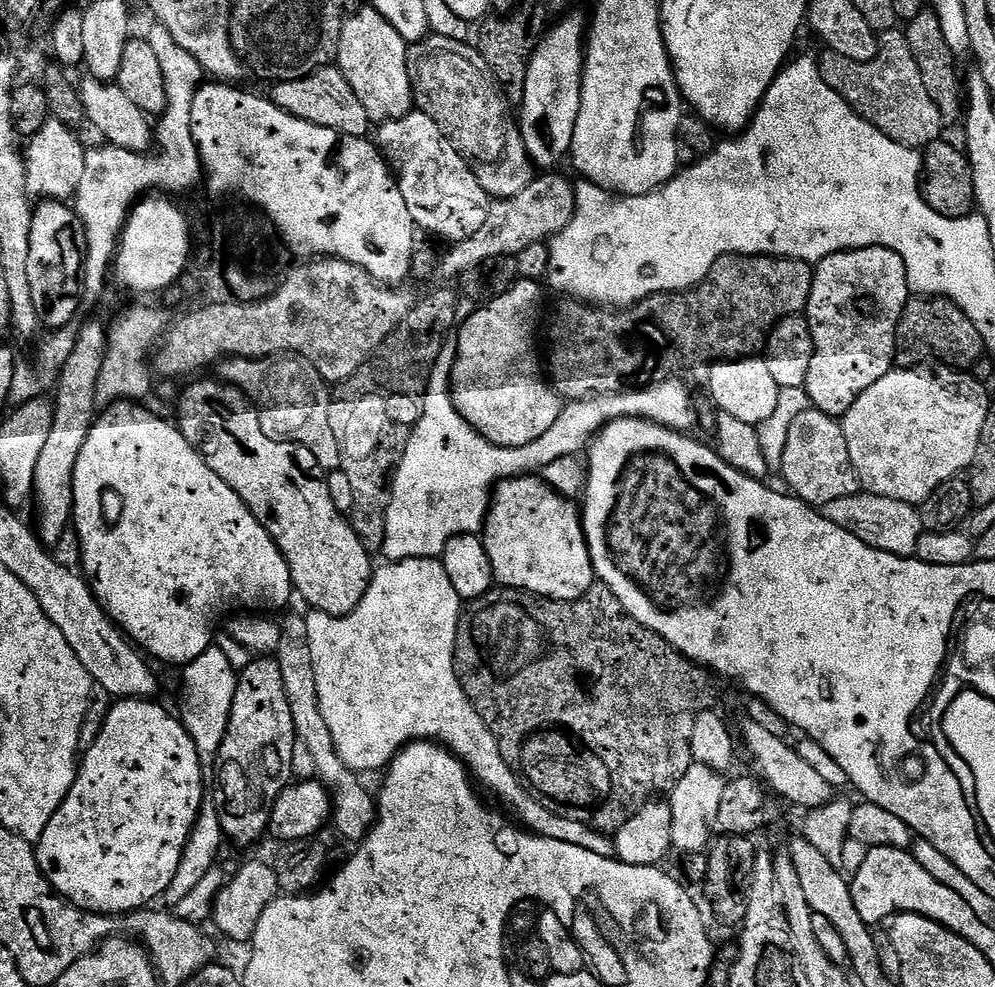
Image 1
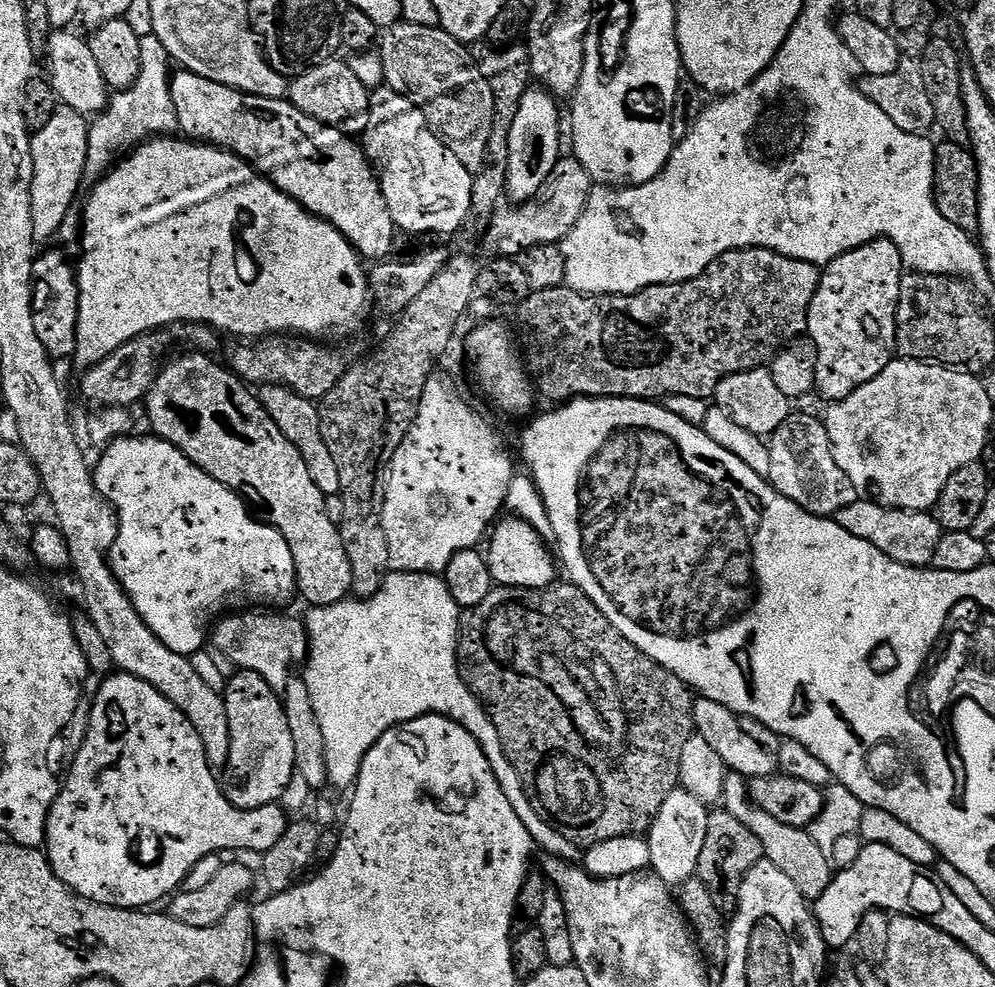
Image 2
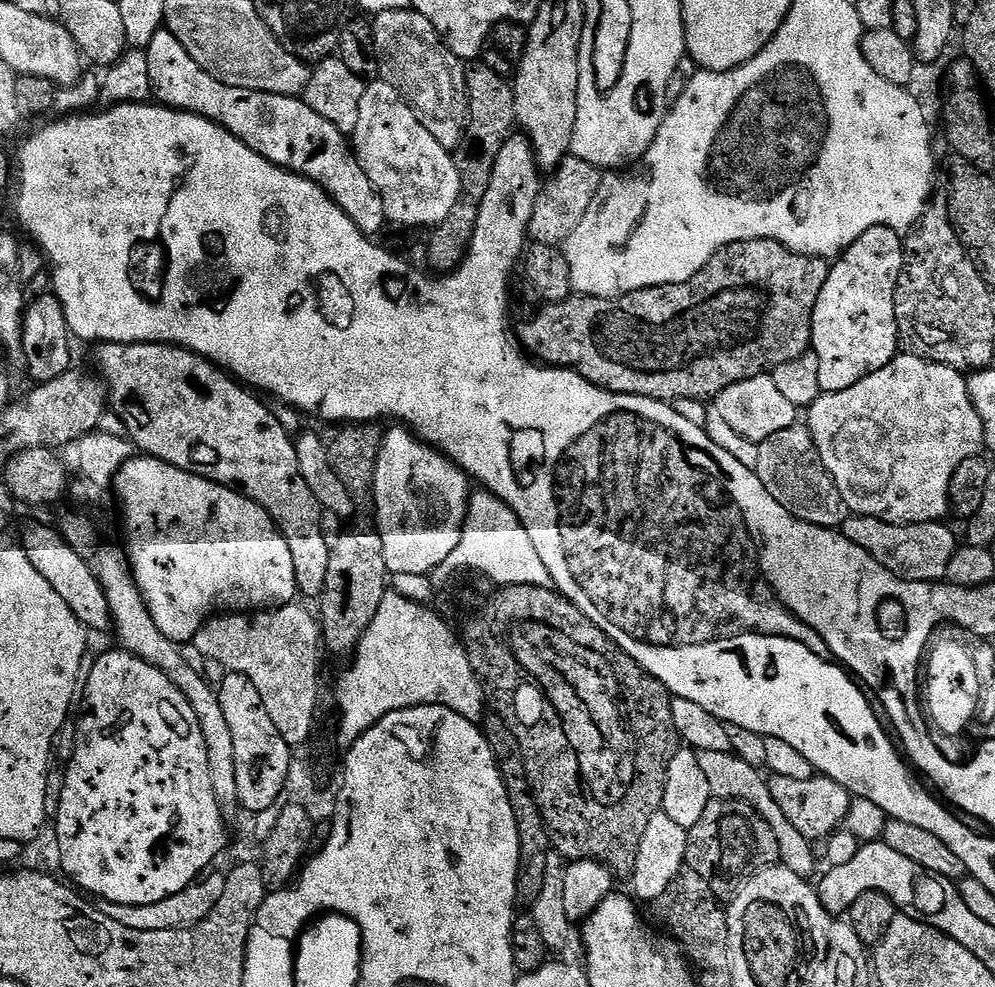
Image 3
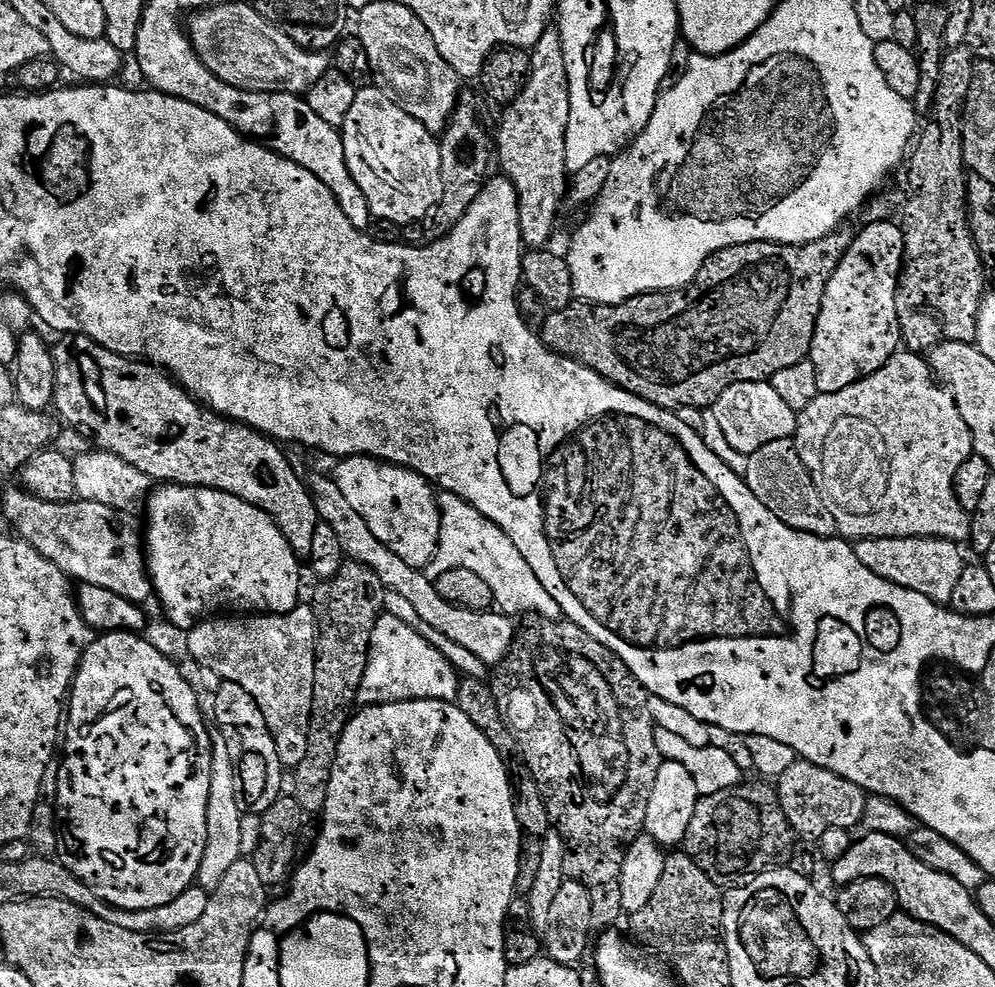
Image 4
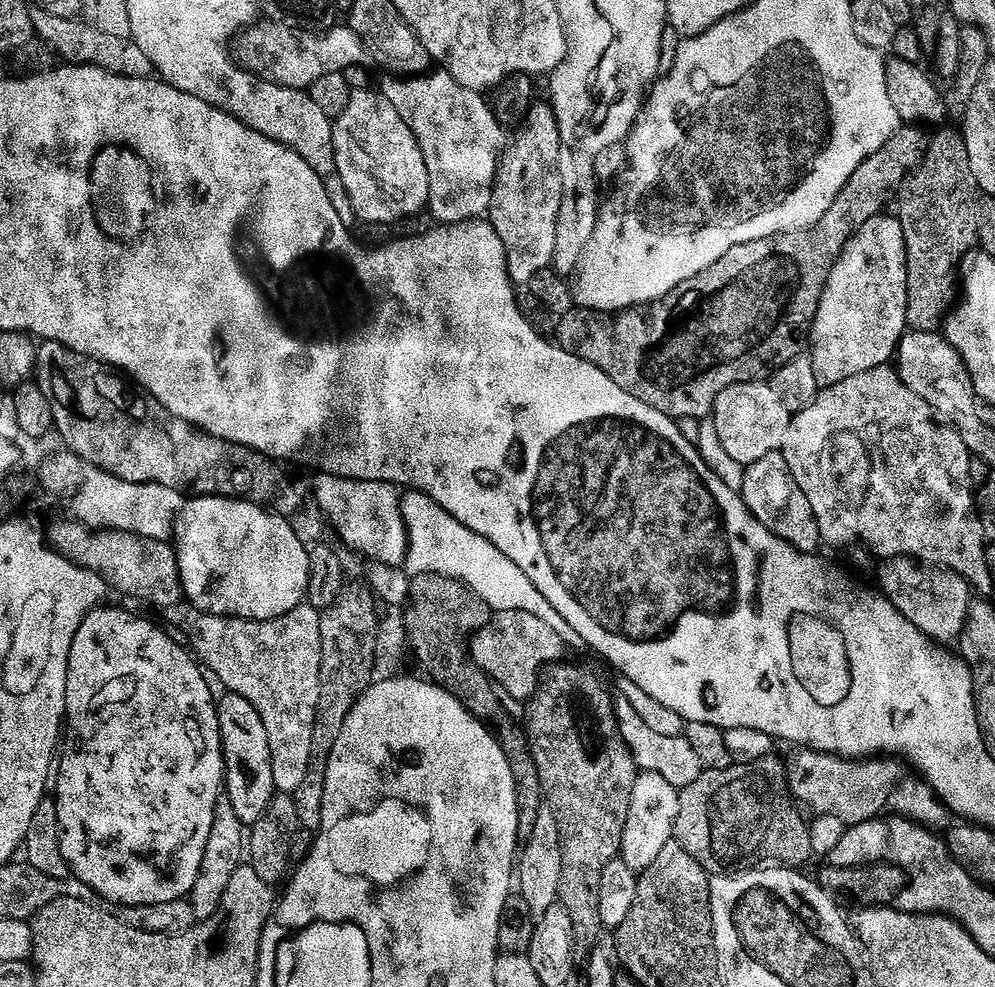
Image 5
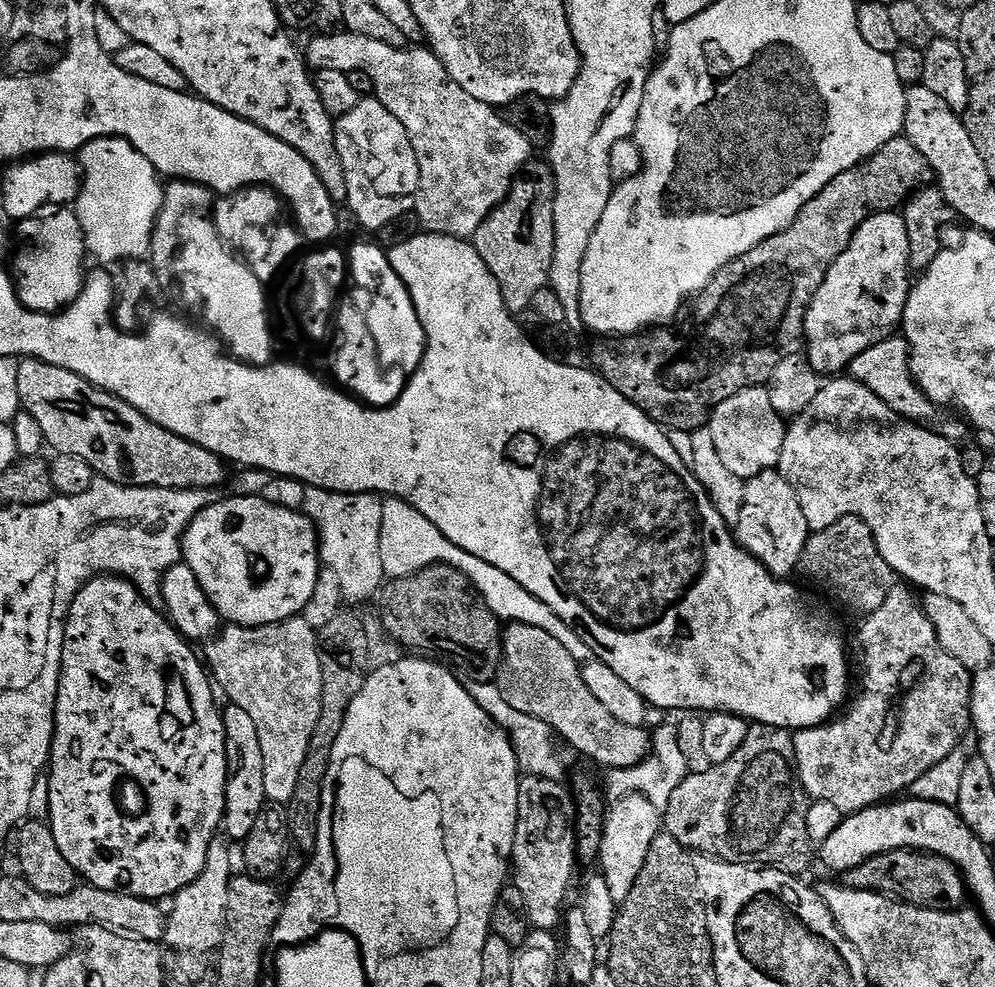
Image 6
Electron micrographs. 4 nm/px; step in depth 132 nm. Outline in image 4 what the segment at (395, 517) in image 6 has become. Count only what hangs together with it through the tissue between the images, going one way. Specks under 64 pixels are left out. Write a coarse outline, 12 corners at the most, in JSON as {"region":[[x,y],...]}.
{"region":[[441,495],[438,560],[474,570],[505,614],[561,615],[518,546]]}

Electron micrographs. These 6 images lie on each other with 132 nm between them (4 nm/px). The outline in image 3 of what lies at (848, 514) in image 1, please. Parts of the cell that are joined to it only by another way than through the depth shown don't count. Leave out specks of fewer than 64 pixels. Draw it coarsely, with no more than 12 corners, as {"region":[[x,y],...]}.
{"region":[[849,515],[842,534],[903,580],[940,582],[958,547],[944,522]]}

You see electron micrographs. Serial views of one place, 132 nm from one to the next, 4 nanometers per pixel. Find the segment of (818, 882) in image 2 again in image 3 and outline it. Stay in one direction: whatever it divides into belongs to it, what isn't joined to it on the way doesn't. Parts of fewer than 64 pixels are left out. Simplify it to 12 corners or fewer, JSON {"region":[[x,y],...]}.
{"region":[[733,751],[697,752],[712,796],[751,804],[783,867],[817,875],[813,841],[782,814],[765,773]]}

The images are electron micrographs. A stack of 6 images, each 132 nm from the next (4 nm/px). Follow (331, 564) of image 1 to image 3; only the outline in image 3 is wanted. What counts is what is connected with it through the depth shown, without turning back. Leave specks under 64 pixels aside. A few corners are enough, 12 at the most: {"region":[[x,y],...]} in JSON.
{"region":[[96,344],[141,453],[262,506],[301,597],[332,548],[293,437],[174,344]]}

